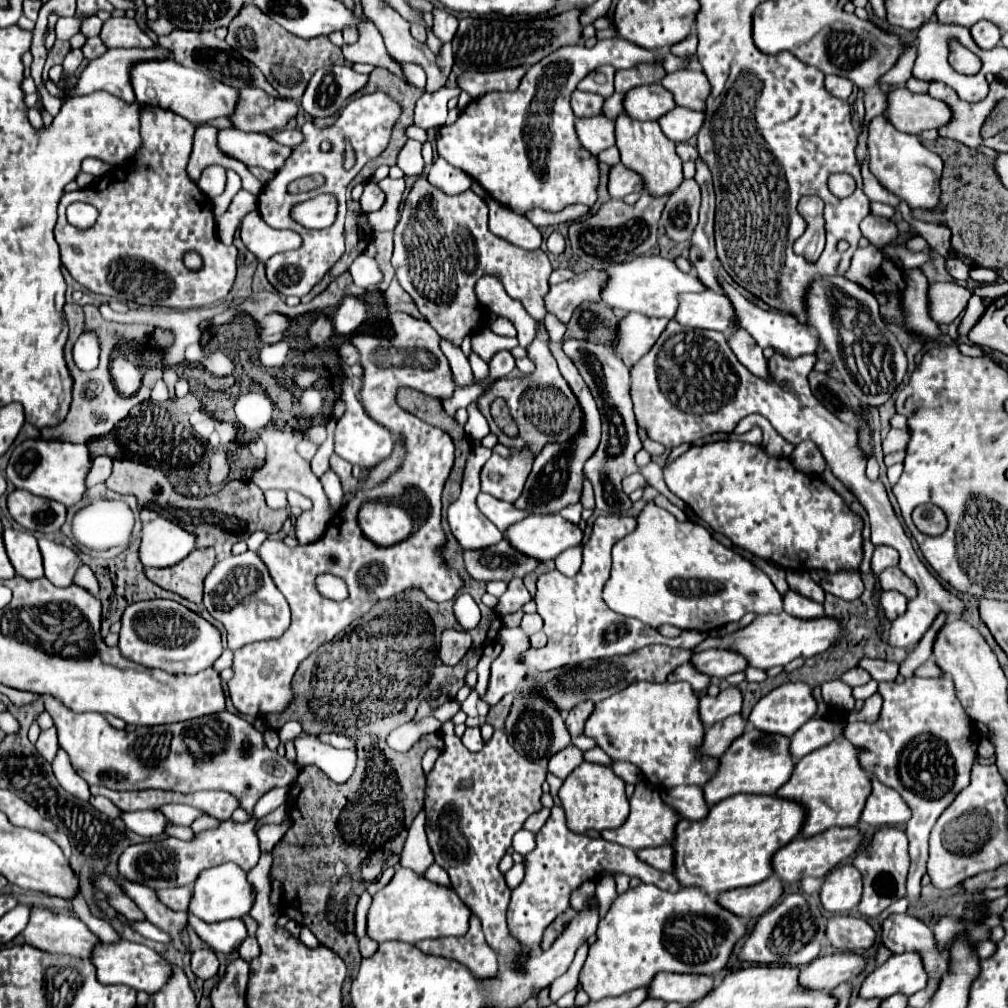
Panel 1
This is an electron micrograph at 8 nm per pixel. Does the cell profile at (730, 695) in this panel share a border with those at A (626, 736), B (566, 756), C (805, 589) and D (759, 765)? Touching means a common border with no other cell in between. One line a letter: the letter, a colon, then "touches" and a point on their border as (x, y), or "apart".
A: touches (699, 713)
B: apart
C: apart
D: apart

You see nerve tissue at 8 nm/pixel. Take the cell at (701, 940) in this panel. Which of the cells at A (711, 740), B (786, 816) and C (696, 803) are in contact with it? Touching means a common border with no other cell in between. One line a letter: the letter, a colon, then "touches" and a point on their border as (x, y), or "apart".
A: apart
B: touches (700, 888)
C: apart

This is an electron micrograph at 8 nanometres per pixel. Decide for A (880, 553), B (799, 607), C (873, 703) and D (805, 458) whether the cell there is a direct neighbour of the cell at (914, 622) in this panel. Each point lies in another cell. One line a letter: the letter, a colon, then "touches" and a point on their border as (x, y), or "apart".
A: touches (892, 548)
B: apart
C: apart
D: touches (818, 448)

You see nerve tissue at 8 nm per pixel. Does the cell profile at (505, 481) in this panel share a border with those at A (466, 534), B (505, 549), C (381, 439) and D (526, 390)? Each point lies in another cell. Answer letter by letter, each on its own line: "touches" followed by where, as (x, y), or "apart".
A: touches (480, 472)
B: apart
C: apart
D: touches (525, 446)

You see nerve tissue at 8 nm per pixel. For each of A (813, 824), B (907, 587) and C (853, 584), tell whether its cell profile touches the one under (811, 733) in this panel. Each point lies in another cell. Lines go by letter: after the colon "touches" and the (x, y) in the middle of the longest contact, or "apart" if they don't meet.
A: touches (819, 748)
B: apart
C: apart

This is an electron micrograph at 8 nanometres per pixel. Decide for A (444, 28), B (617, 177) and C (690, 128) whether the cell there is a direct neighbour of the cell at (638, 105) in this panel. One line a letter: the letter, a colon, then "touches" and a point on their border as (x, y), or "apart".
A: apart
B: apart
C: touches (667, 112)

